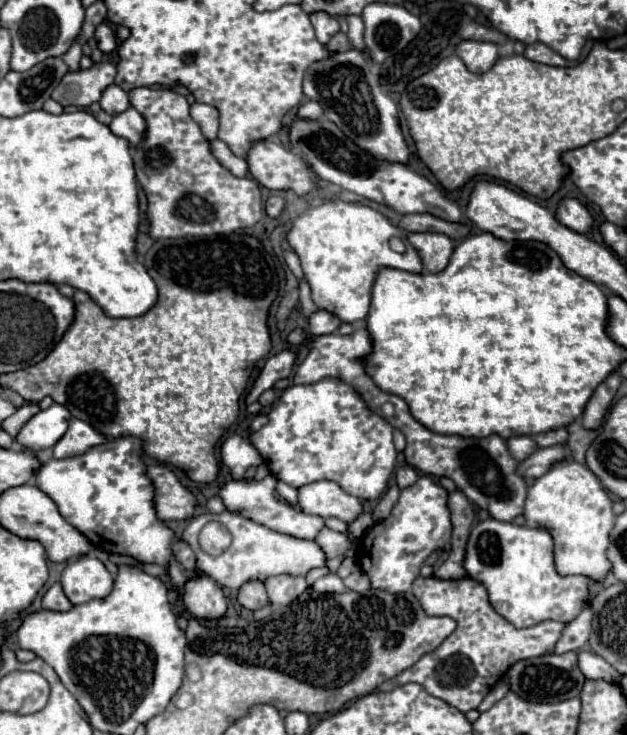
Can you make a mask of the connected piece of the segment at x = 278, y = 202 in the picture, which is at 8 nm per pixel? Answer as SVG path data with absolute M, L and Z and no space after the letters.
M270 196L266 202L266 214L270 218L278 218L284 212L284 198L280 196Z

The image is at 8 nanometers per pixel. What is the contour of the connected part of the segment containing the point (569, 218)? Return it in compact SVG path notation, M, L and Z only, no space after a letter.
M562 200L558 206L558 220L580 234L590 234L594 226L592 214L578 200Z

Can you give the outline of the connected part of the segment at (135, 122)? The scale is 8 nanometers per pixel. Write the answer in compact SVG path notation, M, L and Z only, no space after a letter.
M128 108L126 112L120 112L120 114L114 116L114 120L110 124L110 130L116 136L126 138L128 144L130 144L130 148L134 148L142 140L146 124L144 124L144 118L134 108Z

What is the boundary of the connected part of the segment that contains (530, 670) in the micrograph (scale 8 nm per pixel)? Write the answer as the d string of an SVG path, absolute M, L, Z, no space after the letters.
M566 652L566 654L546 654L546 656L516 662L506 672L506 680L510 684L510 690L520 698L526 698L528 702L536 702L536 696L538 702L562 702L562 700L576 698L586 678L578 668L576 652Z

